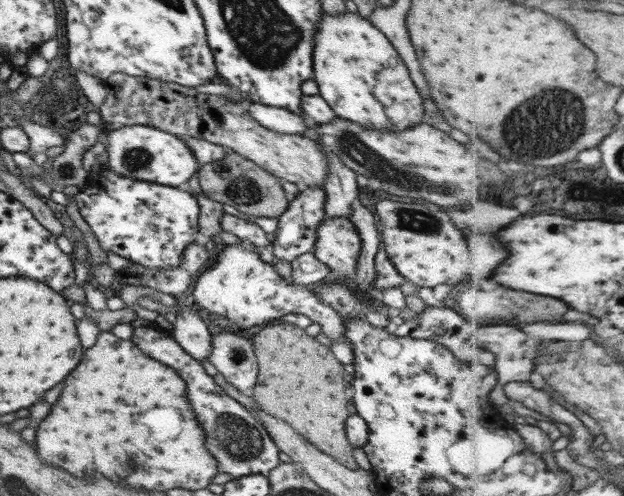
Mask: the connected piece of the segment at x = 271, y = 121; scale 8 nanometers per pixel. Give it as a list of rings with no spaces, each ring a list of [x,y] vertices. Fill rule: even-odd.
[[[250,103],[247,110],[261,126],[283,134],[305,134],[307,124],[303,117],[285,108]]]

